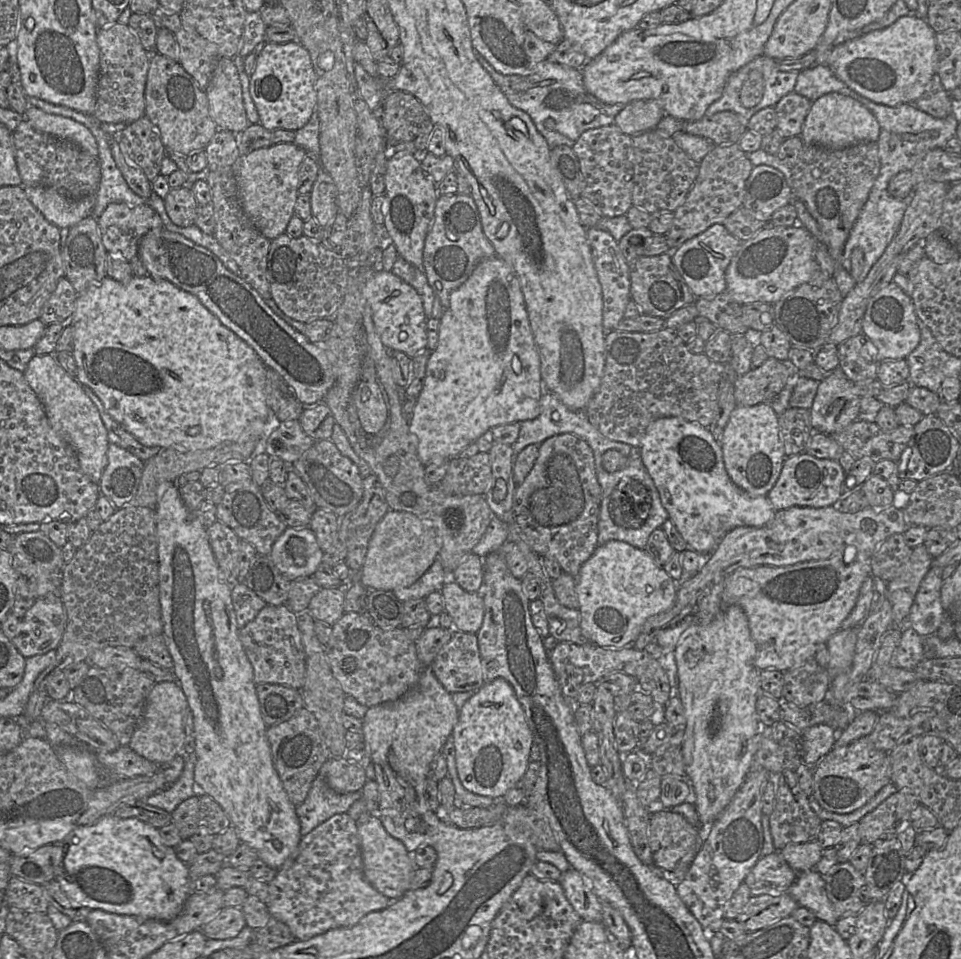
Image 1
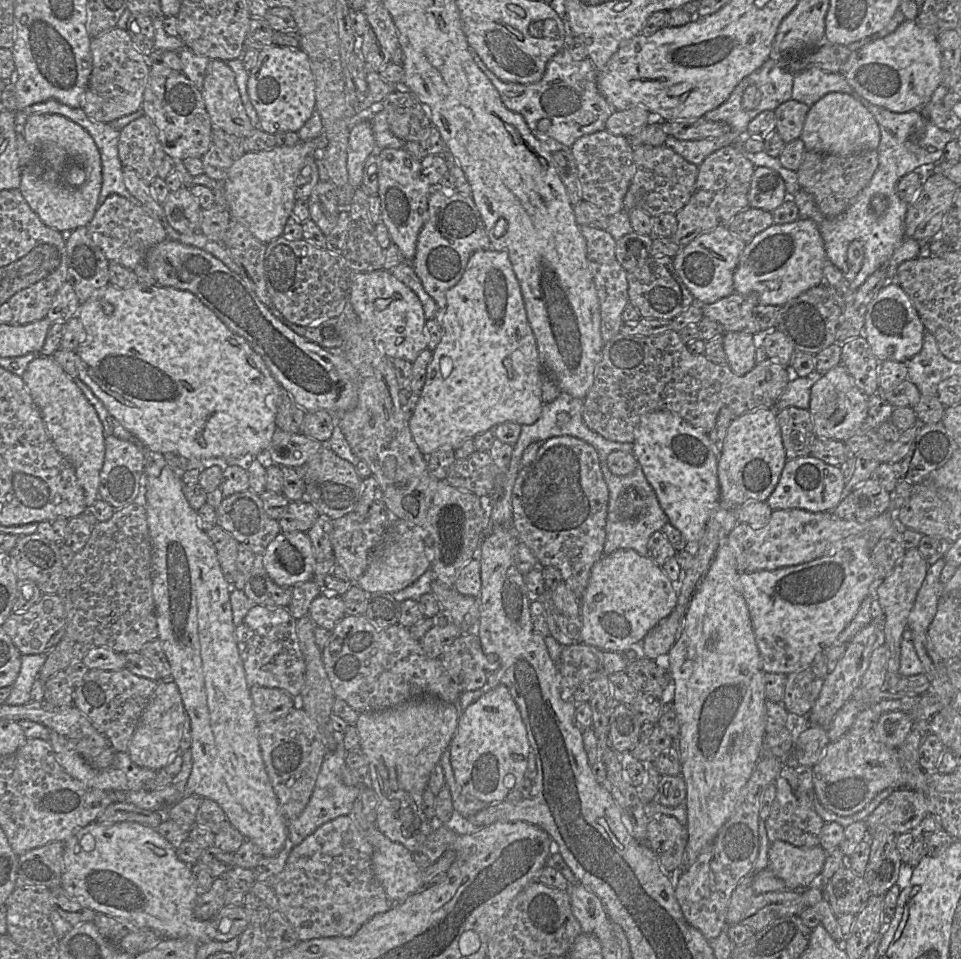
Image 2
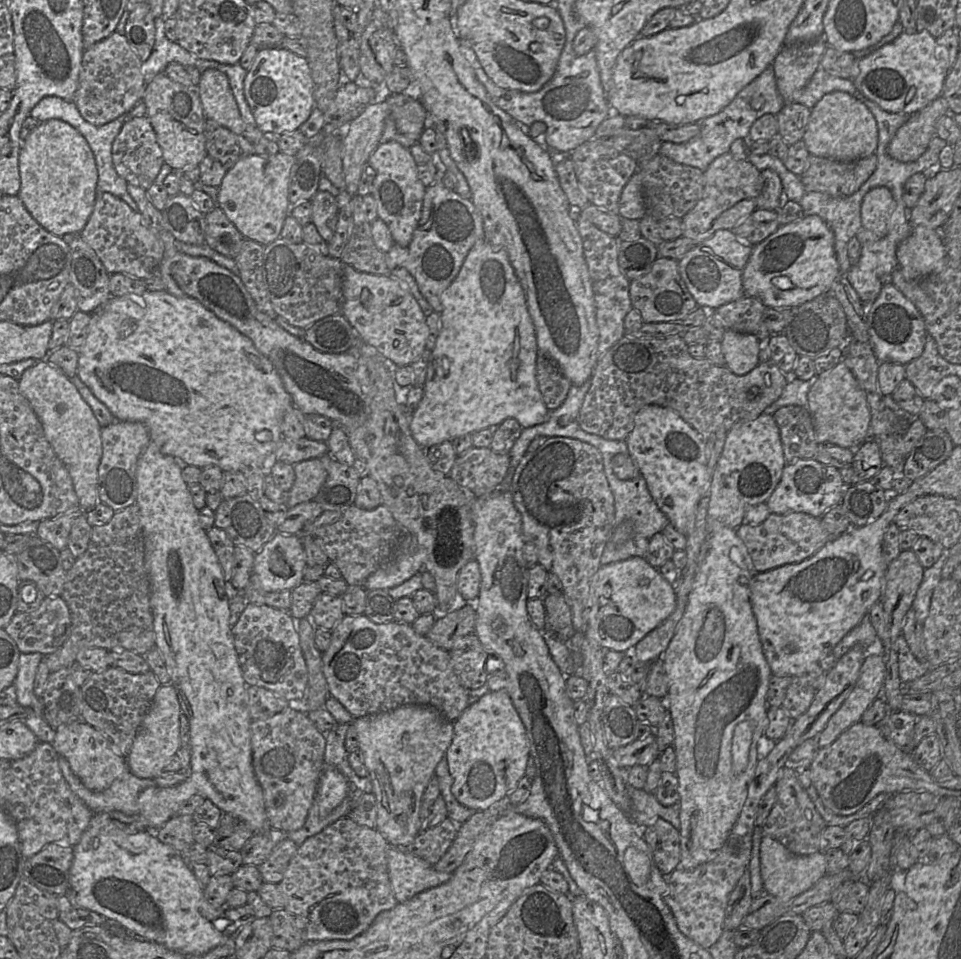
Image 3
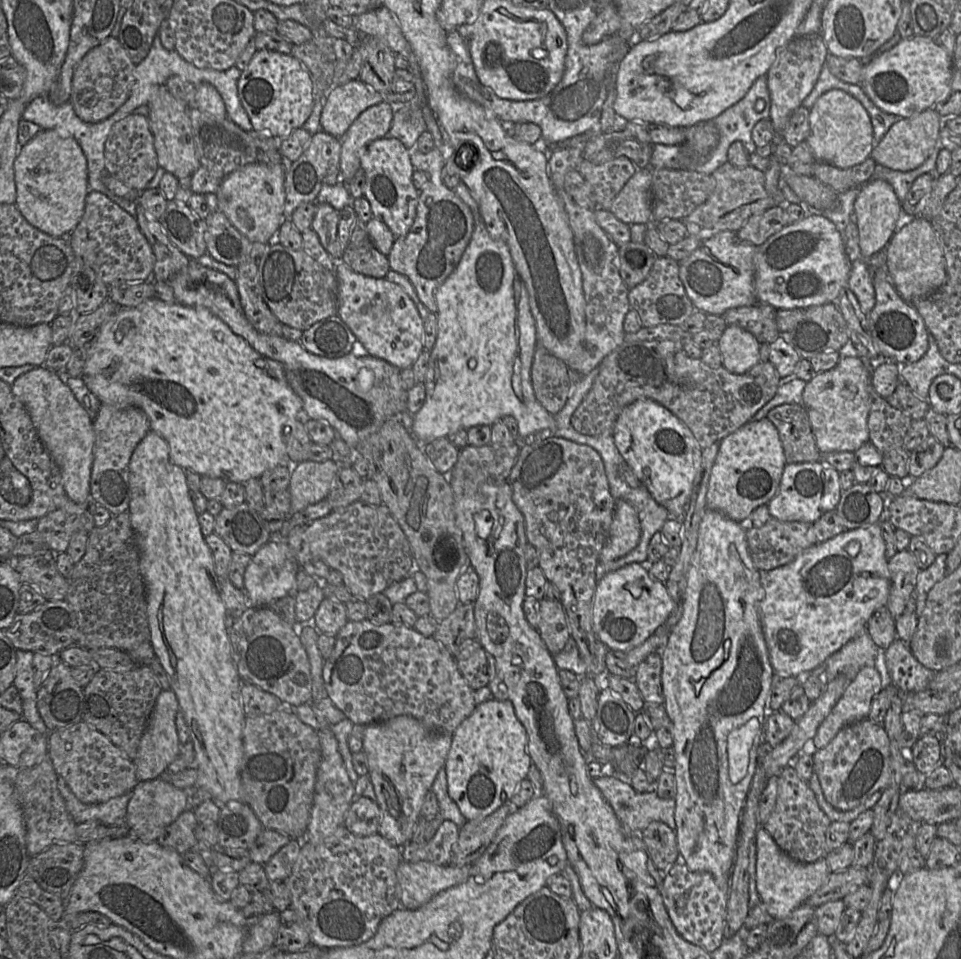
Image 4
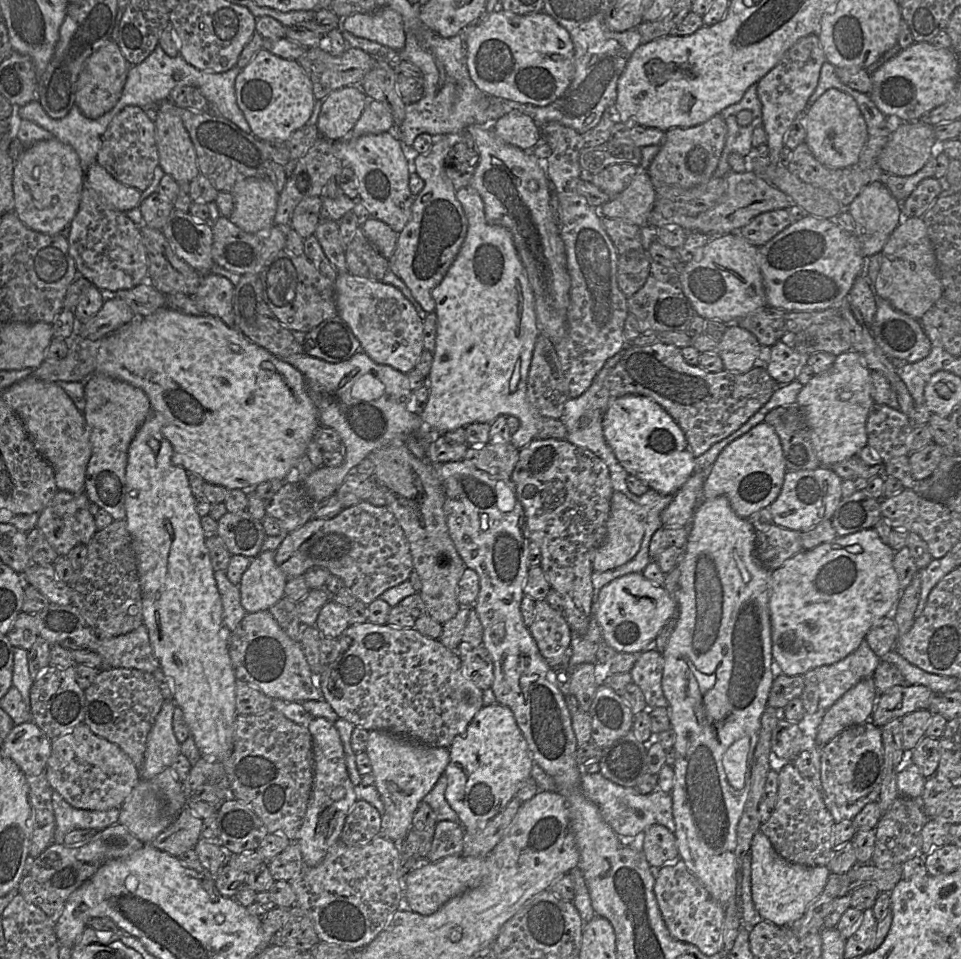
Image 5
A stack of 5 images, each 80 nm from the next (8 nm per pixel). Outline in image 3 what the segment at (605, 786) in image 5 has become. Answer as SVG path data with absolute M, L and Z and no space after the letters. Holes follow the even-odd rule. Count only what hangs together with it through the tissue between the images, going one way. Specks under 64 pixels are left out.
M629 784L627 791L631 799L631 809L628 817L638 827L644 828L657 818L671 823L677 830L680 829L680 803L671 806L662 805L653 793L644 789L637 789Z

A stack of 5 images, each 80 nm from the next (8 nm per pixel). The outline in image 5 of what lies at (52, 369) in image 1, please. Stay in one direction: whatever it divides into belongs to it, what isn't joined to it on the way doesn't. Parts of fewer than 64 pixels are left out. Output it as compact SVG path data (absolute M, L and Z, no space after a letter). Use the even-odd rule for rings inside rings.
M30 375L3 390L2 398L21 419L36 450L53 467L58 490L85 491L86 468L91 457L89 428L68 394L56 382Z

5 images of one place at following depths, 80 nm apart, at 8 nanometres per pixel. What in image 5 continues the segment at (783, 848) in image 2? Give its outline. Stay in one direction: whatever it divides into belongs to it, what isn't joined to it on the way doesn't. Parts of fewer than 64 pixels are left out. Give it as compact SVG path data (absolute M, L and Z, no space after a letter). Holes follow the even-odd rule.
M757 831L751 846L751 894L754 907L764 921L788 926L800 919L822 893L831 873L827 866L804 866L788 862L774 849L769 838Z

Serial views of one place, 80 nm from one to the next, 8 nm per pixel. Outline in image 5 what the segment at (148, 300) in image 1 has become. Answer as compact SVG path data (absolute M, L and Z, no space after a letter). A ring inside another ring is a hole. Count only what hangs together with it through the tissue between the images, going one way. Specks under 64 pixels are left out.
M167 306L148 316L136 315L100 340L94 374L129 383L144 391L151 413L163 419L161 432L173 446L175 466L199 475L205 482L245 492L267 480L287 480L293 476L320 423L304 376L292 365L217 317L187 315Z

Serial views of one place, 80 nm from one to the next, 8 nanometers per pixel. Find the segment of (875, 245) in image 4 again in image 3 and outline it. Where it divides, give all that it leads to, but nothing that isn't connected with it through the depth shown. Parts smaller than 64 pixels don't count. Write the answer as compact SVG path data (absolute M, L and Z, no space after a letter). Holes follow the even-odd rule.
M887 187L872 188L866 193L861 204L863 227L878 239L883 238L895 207L895 199Z

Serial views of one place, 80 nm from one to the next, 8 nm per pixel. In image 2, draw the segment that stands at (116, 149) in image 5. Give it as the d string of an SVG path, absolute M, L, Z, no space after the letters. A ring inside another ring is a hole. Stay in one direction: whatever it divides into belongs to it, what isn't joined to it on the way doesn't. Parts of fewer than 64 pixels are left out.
M143 115L120 130L118 156L123 167L136 171L148 185L158 176L166 154L150 119Z

